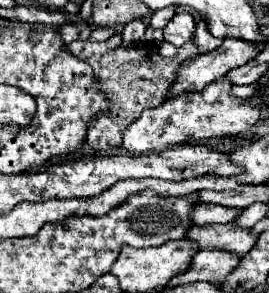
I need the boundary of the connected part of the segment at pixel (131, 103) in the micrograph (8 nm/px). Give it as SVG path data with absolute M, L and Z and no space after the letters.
M194 41L184 43L174 57L162 57L156 49L148 51L148 45L130 47L130 49L126 49L126 47L106 49L104 43L96 43L96 57L94 57L96 61L92 61L92 65L94 65L96 77L102 79L102 89L104 89L106 97L112 103L112 113L102 115L100 119L96 119L92 123L92 127L88 129L86 143L98 151L120 147L124 129L130 123L134 123L142 115L142 111L158 107L164 103L170 87L176 81L178 67L186 59L194 59L196 55L198 55L198 49L196 49Z

